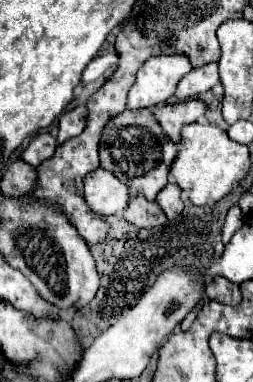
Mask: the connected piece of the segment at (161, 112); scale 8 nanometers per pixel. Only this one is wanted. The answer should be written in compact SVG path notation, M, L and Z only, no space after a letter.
M186 99L180 103L166 103L164 107L154 107L152 115L156 117L156 121L162 125L164 133L178 143L180 141L180 127L186 123L194 123L198 121L198 117L202 117L206 111L206 103L200 99Z

